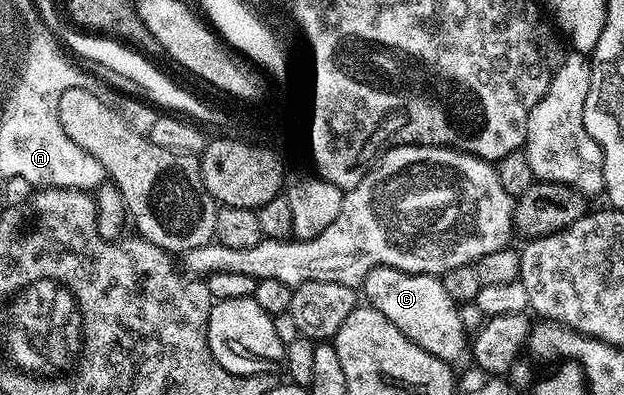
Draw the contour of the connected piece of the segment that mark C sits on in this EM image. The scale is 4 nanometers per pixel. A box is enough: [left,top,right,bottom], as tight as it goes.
[363,265,467,363]

